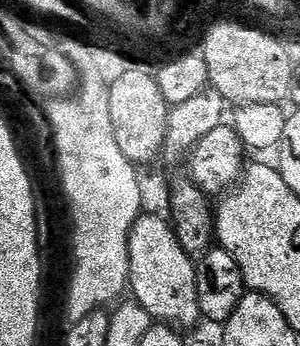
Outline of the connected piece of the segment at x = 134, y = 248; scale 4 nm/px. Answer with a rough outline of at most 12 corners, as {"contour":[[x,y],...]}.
{"contour":[[163,215],[128,239],[131,299],[153,321],[201,323],[196,264]]}

